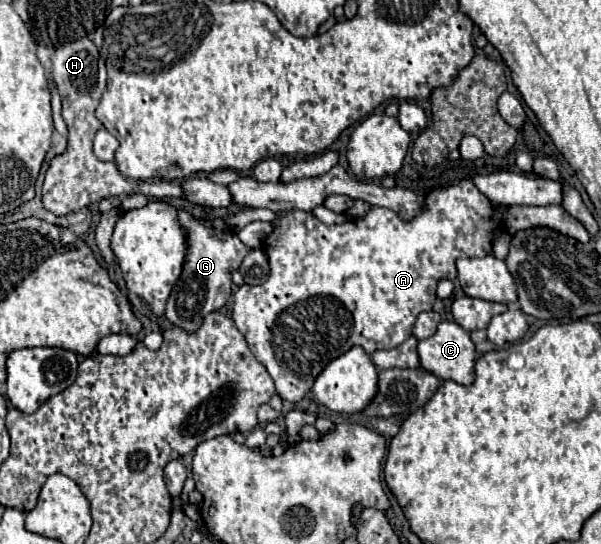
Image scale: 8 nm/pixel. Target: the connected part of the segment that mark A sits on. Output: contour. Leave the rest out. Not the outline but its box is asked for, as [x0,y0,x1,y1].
[231,181,507,403]

